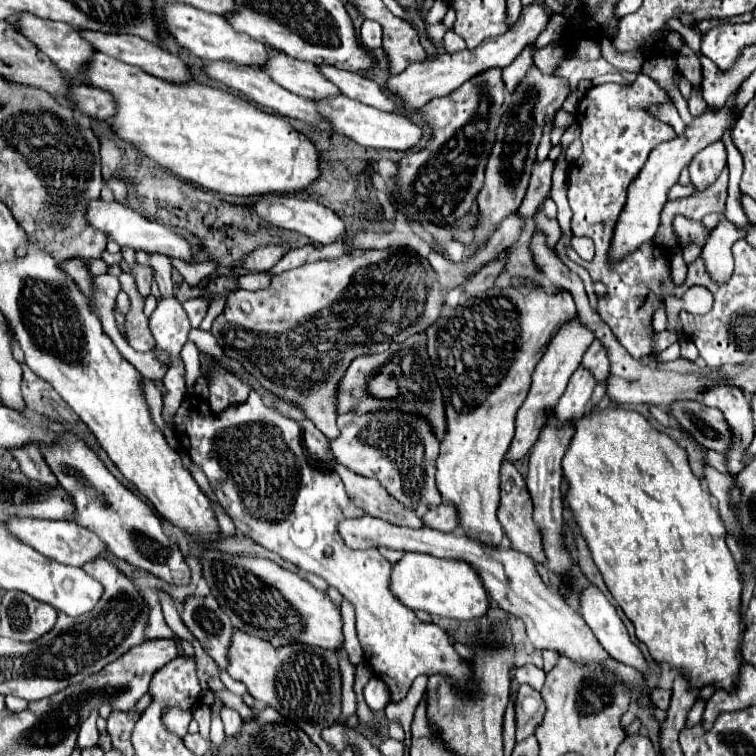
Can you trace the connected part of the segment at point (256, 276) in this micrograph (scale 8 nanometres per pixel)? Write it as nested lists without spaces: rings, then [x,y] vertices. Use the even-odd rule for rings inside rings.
[[[246,273],[236,281],[238,289],[248,289],[248,291],[256,291],[256,289],[264,289],[270,285],[270,275],[266,273]]]

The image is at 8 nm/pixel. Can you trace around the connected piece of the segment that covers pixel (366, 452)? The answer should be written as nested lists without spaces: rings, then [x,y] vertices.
[[[380,409],[364,415],[350,411],[338,415],[338,429],[340,437],[332,441],[332,451],[344,467],[358,475],[378,479],[392,497],[410,509],[416,509],[418,503],[428,507],[442,503],[434,485],[434,463],[440,441],[432,433],[432,425],[428,425],[428,421],[392,409]]]

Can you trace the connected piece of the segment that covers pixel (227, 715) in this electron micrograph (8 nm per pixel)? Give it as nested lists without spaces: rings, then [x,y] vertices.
[[[222,707],[222,711],[220,711],[220,717],[222,717],[222,721],[224,721],[224,729],[226,729],[226,735],[238,735],[240,733],[240,727],[242,727],[242,717],[234,711],[234,709],[230,709],[230,707]]]

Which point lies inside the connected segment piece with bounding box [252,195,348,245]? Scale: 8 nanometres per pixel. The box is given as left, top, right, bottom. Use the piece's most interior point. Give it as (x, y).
(322, 225)

